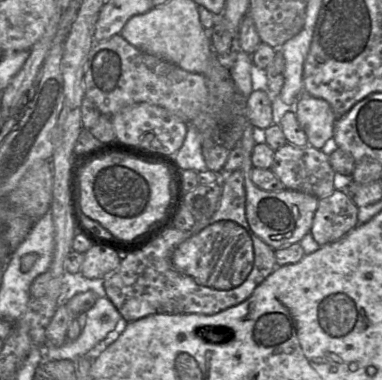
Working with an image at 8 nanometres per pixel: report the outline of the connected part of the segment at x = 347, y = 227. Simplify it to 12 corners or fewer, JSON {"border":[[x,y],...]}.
{"border":[[339,188],[319,199],[310,233],[322,247],[358,224]]}

